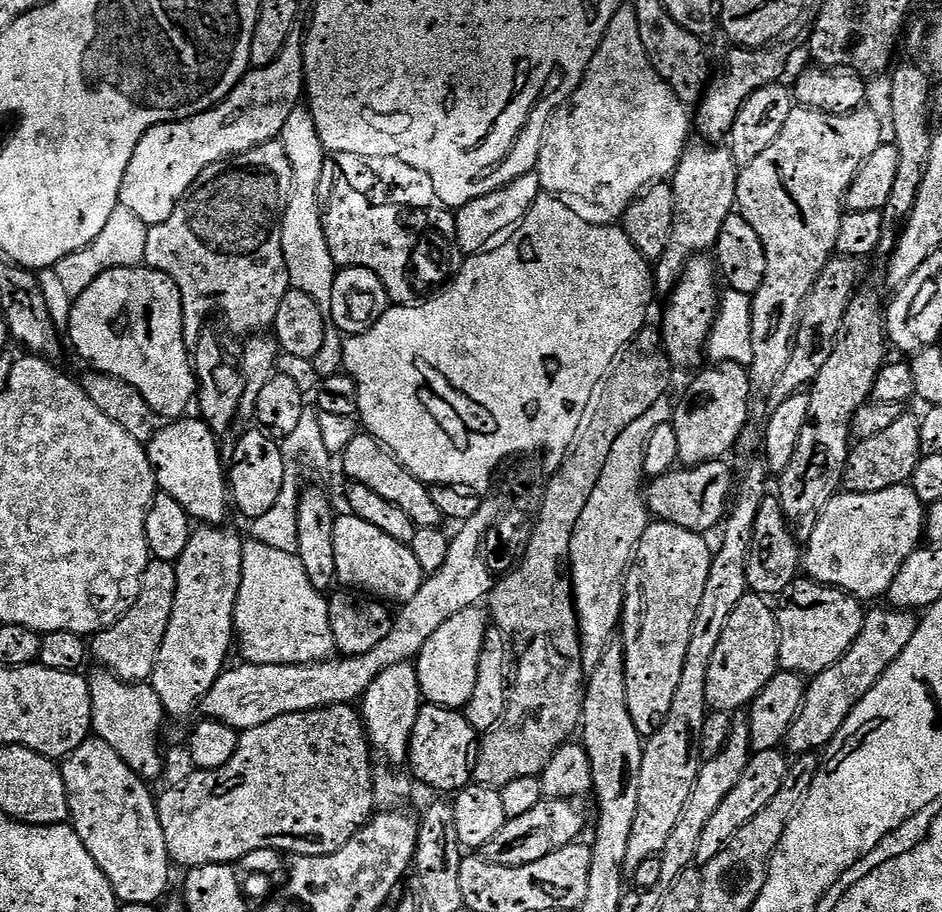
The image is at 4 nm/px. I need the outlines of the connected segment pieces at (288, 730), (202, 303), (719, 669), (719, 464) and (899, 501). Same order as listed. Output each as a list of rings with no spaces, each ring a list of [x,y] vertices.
[[[352,704],[330,705],[328,708],[319,708],[309,712],[286,714],[274,718],[262,726],[243,729],[240,732],[238,750],[234,754],[234,758],[230,758],[230,762],[226,762],[226,766],[222,766],[218,770],[192,770],[185,780],[180,780],[177,784],[170,785],[164,793],[159,793],[156,809],[158,810],[158,822],[162,822],[162,834],[166,834],[169,861],[173,865],[181,864],[181,869],[187,870],[207,864],[235,865],[237,862],[243,861],[244,856],[254,850],[274,850],[281,854],[292,852],[293,857],[325,856],[334,854],[339,848],[346,846],[346,842],[350,842],[350,838],[354,838],[354,834],[358,834],[358,830],[372,819],[376,808],[372,789],[373,753],[370,751],[370,741],[361,713],[357,709],[355,712],[354,709],[356,708]]]
[[[274,139],[257,148],[246,150],[237,156],[230,156],[226,160],[219,160],[210,166],[206,166],[206,170],[202,170],[202,174],[198,174],[198,178],[192,183],[190,191],[180,199],[178,206],[174,210],[174,214],[170,214],[170,218],[166,218],[166,222],[153,224],[149,227],[148,233],[146,234],[144,264],[149,268],[158,270],[162,274],[166,274],[178,286],[180,297],[182,298],[184,340],[188,345],[196,345],[201,332],[204,331],[206,325],[209,323],[208,315],[211,312],[221,312],[228,319],[226,321],[227,327],[236,334],[241,334],[240,332],[260,334],[275,325],[276,319],[278,318],[278,306],[282,306],[282,298],[286,298],[286,294],[290,291],[288,271],[286,270],[286,258],[282,254],[282,222],[286,214],[288,199],[292,193],[293,182],[294,170],[290,166],[290,158],[286,158],[286,146],[282,146],[279,139]]]
[[[749,594],[734,606],[734,614],[730,614],[730,622],[726,622],[726,630],[722,630],[722,638],[714,650],[714,658],[710,658],[710,670],[706,673],[706,698],[709,709],[718,712],[735,712],[751,705],[753,698],[770,682],[770,678],[780,668],[780,635],[776,625],[776,612],[765,597]]]
[[[711,460],[693,468],[677,467],[664,476],[657,476],[647,485],[646,499],[649,513],[657,521],[682,526],[691,532],[708,534],[712,527],[725,519],[734,492],[734,478],[724,460]]]
[[[908,484],[890,486],[890,490],[878,490],[874,494],[841,491],[824,507],[814,534],[806,541],[802,552],[803,571],[815,583],[841,588],[861,602],[879,596],[881,599],[906,558],[921,547],[926,536],[925,519],[926,505]]]

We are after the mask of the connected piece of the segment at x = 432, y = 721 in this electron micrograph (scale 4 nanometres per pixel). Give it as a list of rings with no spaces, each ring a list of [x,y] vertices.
[[[425,703],[418,714],[418,722],[414,722],[407,763],[412,764],[413,774],[426,787],[437,788],[440,794],[455,794],[467,788],[472,780],[474,749],[477,744],[478,733],[472,729],[463,711]]]

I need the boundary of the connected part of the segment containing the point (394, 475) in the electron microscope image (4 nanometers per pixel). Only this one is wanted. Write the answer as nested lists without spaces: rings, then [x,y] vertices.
[[[361,434],[356,436],[344,448],[344,472],[352,484],[366,486],[366,490],[374,490],[378,498],[386,498],[386,502],[394,502],[398,510],[403,510],[416,523],[417,528],[441,527],[442,517],[438,506],[434,506],[432,489],[423,484],[402,462],[398,462],[395,454],[378,438]]]

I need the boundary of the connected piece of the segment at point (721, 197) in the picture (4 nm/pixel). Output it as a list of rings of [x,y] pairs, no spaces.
[[[704,142],[694,144],[685,147],[684,157],[670,177],[678,223],[672,231],[672,244],[666,246],[666,254],[654,264],[654,288],[664,298],[671,297],[689,260],[715,249],[718,234],[722,234],[722,222],[726,222],[736,208],[738,166],[731,151],[727,147],[709,146]]]

